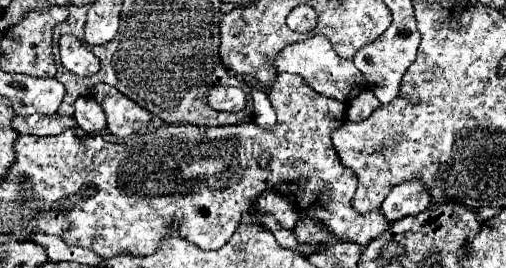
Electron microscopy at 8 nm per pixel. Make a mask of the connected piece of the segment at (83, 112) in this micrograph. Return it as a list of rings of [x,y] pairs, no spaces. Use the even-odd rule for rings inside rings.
[[[83,96],[75,102],[75,120],[87,134],[99,134],[107,126],[103,108],[91,96]]]

